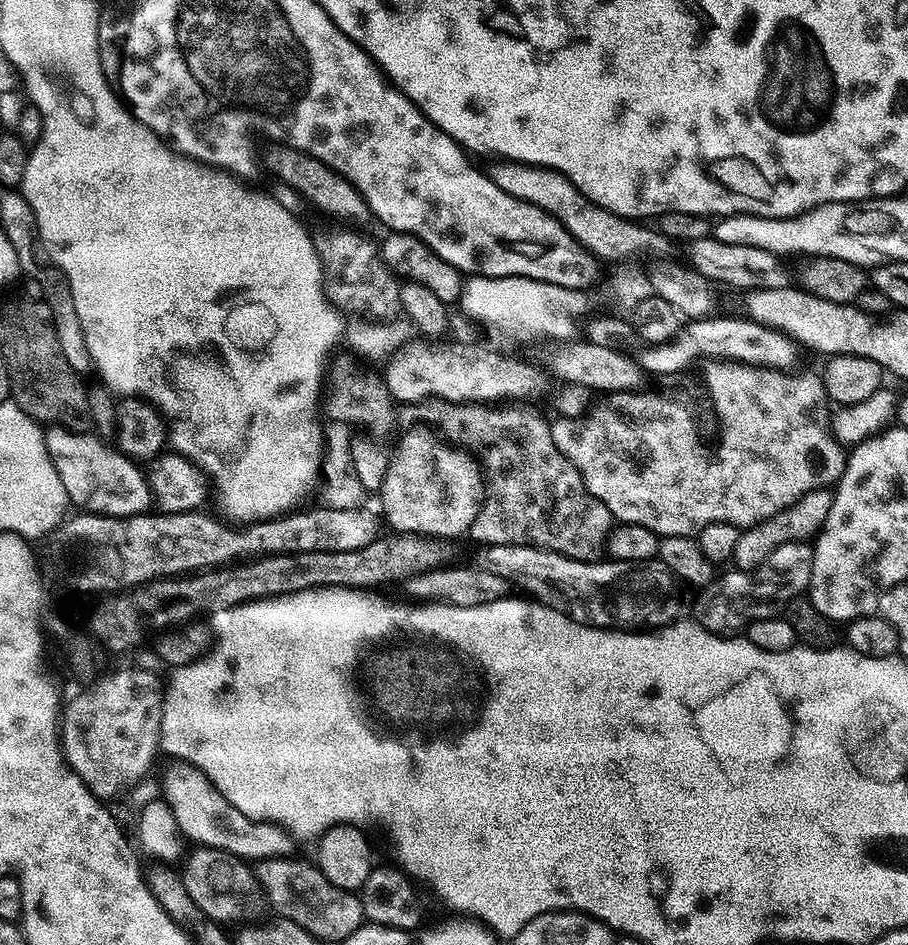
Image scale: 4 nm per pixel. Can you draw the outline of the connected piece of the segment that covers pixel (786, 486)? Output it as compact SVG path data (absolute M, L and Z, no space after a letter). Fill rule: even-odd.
M708 358L701 363L702 368L679 375L672 383L672 389L664 392L629 392L615 393L616 408L612 404L600 404L589 410L585 416L568 416L565 420L551 421L554 446L567 460L579 470L584 485L608 509L613 517L625 524L643 525L659 537L696 536L706 526L714 522L726 522L738 529L747 529L772 516L781 513L798 499L814 490L821 490L835 485L845 470L847 451L843 443L837 440L832 429L832 418L828 405L823 377L819 373L792 372L776 366L744 364L741 361Z

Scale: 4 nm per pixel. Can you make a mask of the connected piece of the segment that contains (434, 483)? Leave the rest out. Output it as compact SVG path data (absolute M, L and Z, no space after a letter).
M412 426L405 432L408 433L396 444L396 453L395 450L391 453L385 481L378 491L380 504L384 507L383 519L386 524L388 519L388 524L392 527L389 529L397 533L417 532L419 536L437 538L460 536L463 532L465 535L471 529L474 518L480 513L480 506L486 495L486 476L482 471L481 461L479 464L472 457L475 455L463 447L444 444L445 437L435 427Z

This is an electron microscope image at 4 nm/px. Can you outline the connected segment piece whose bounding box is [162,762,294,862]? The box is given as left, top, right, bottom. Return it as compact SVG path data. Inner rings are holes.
M172 762L164 772L162 799L168 804L177 820L177 826L195 845L217 848L231 856L239 856L245 862L259 862L274 856L292 856L294 837L276 824L251 820L232 805L221 792L208 781L208 775L187 762Z

